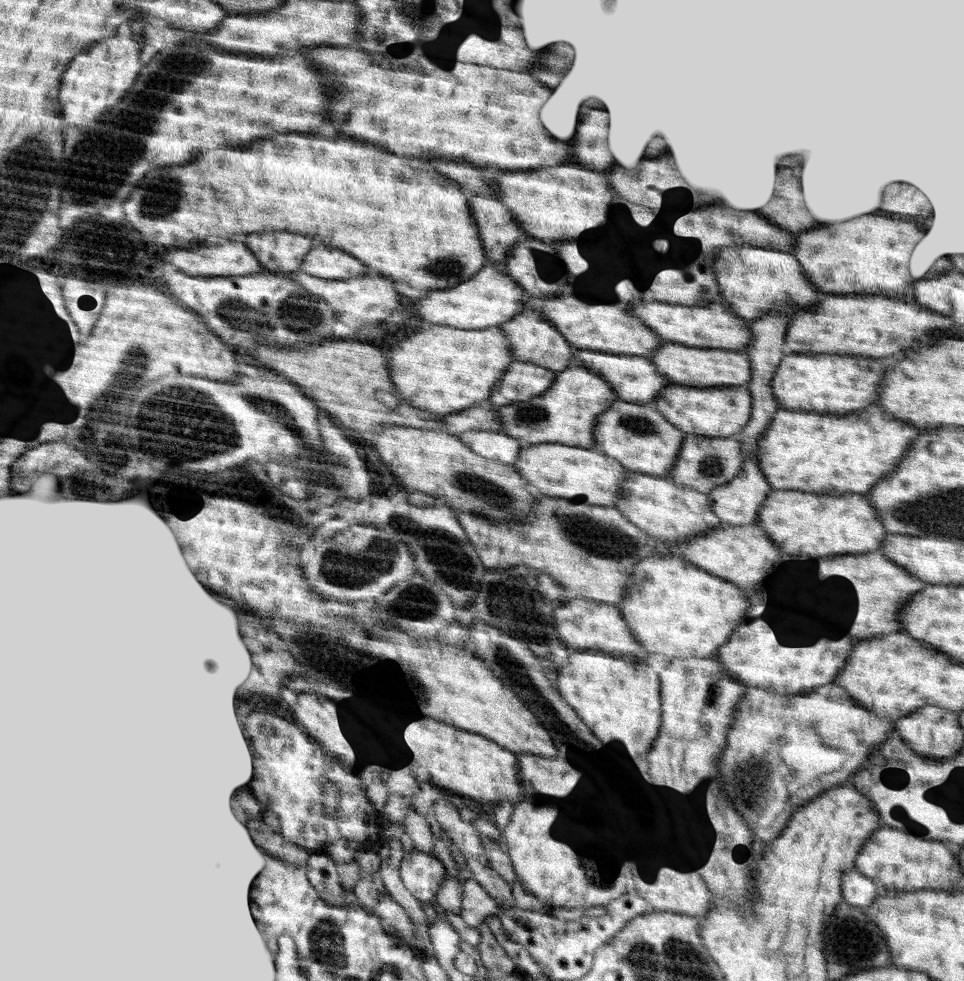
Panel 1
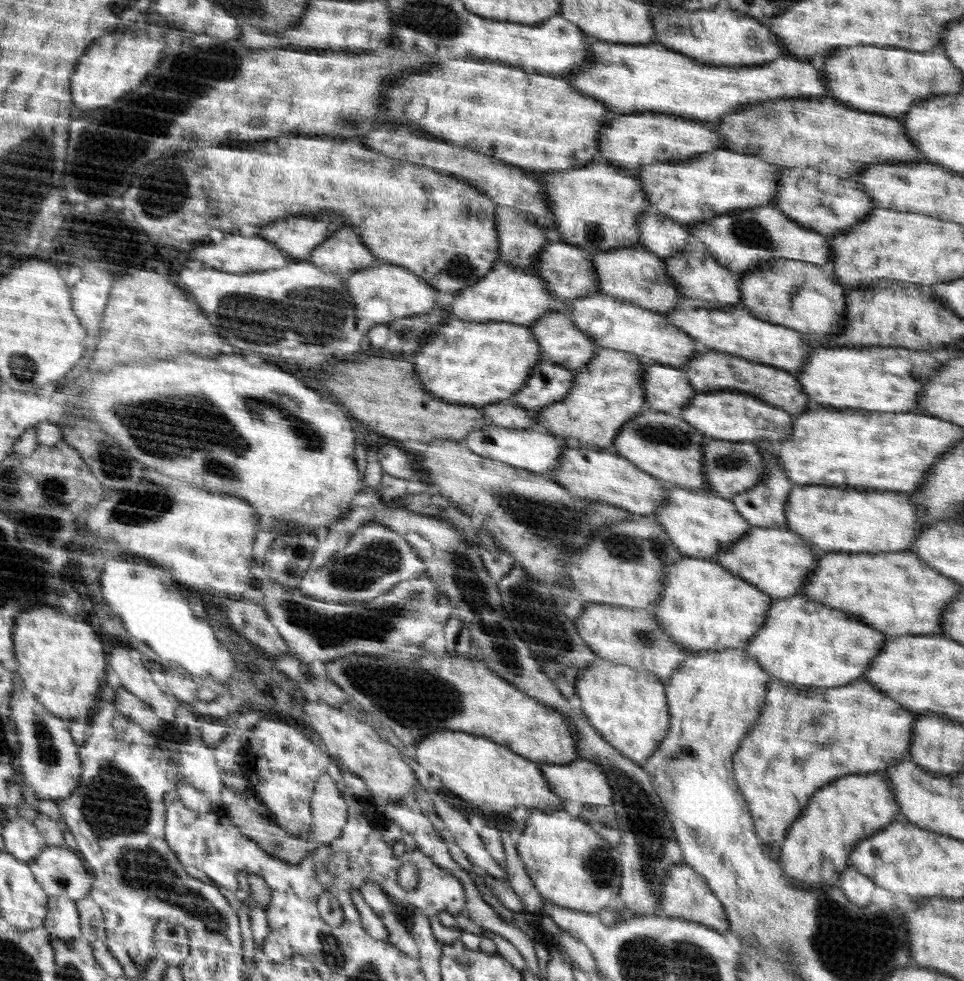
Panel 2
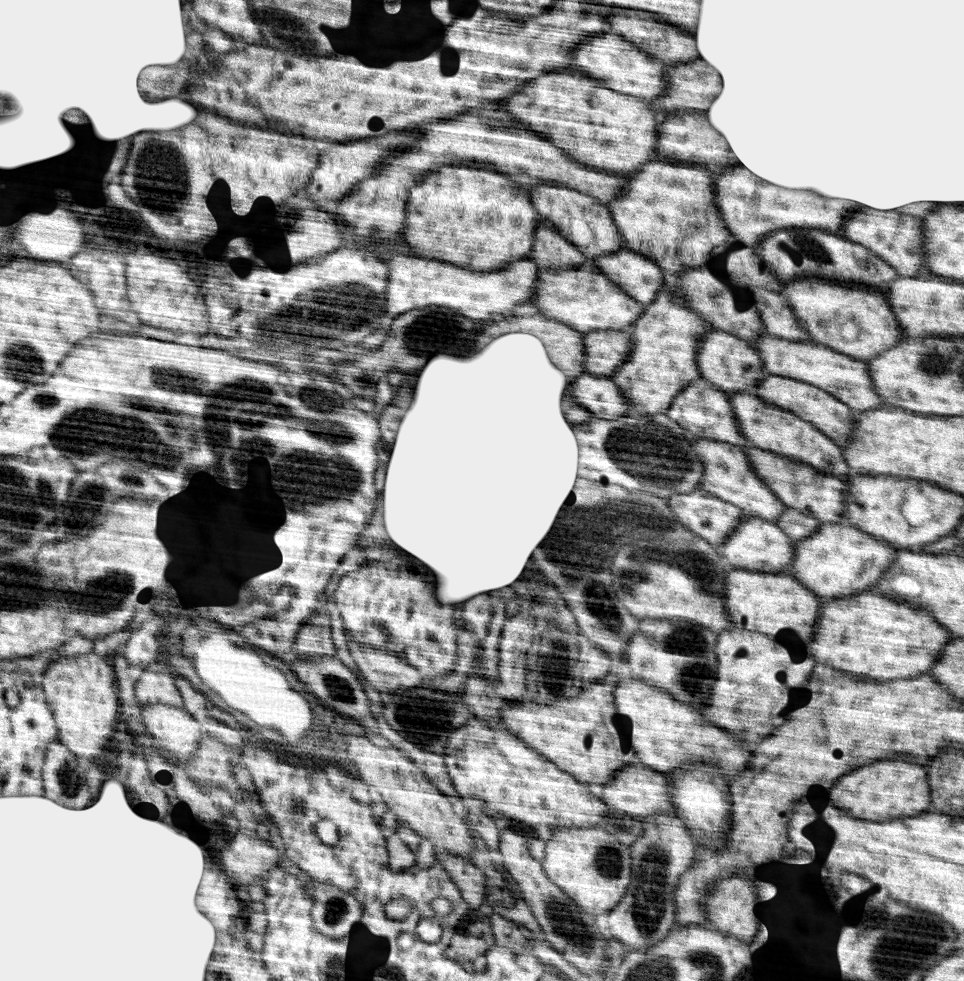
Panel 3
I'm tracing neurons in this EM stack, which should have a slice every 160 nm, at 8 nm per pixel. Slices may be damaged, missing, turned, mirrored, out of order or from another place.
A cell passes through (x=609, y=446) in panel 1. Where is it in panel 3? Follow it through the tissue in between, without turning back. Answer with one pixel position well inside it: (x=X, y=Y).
(x=727, y=469)

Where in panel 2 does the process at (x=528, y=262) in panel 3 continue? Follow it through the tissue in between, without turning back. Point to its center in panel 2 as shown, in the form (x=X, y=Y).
(x=390, y=293)

